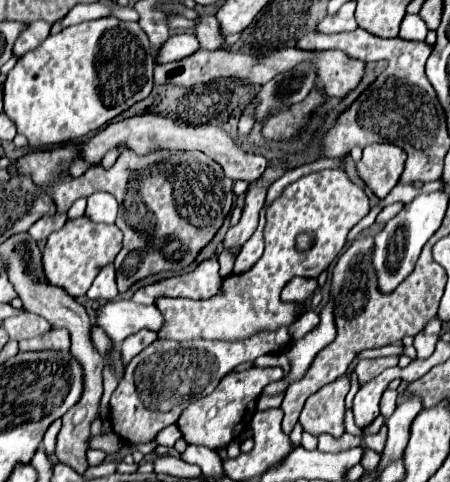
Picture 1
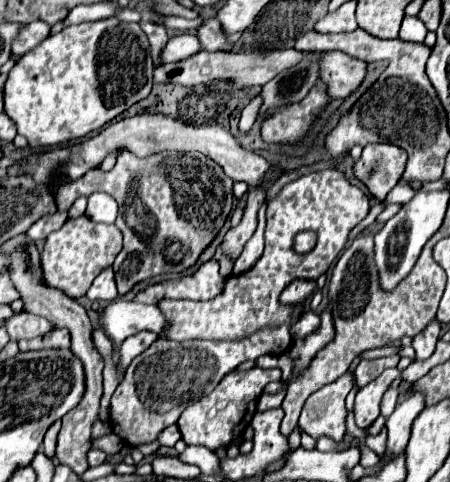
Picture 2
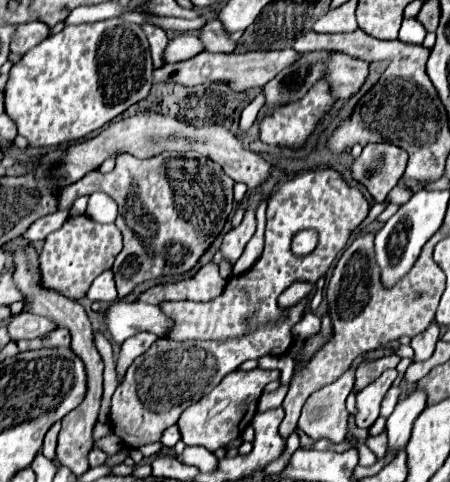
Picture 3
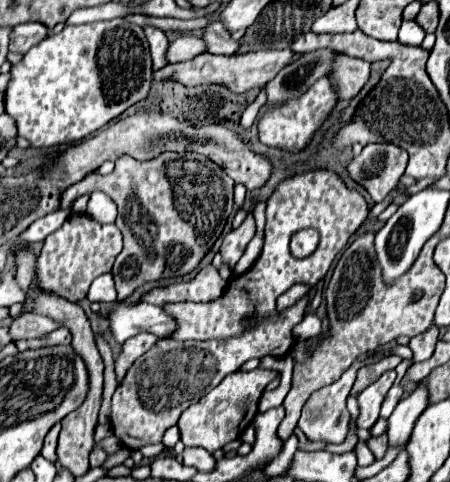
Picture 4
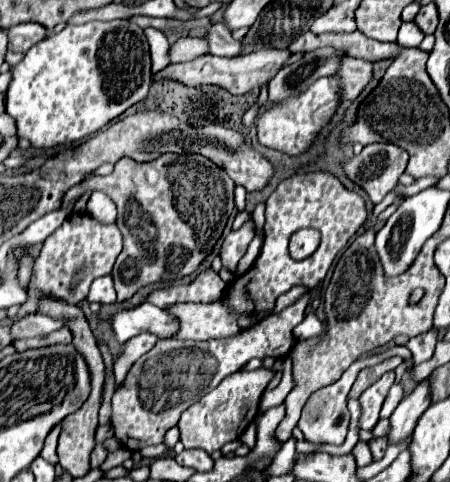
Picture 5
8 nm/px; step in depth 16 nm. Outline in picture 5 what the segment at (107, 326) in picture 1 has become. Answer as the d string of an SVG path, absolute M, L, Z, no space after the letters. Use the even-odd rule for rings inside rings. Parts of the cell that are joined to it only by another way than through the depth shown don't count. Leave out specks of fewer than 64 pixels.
M140 304L138 308L130 310L120 310L114 316L114 334L120 344L128 342L130 338L150 332L156 334L158 338L174 338L176 332L180 330L178 318L166 310L160 310L154 304Z

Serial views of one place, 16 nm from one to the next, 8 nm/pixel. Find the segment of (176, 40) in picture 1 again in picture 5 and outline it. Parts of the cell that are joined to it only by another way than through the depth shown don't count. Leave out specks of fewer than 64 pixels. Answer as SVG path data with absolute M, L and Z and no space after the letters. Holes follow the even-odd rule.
M192 36L180 38L170 48L172 62L188 62L188 60L196 60L206 54L210 54L210 50L208 50L208 42L204 38L192 38Z

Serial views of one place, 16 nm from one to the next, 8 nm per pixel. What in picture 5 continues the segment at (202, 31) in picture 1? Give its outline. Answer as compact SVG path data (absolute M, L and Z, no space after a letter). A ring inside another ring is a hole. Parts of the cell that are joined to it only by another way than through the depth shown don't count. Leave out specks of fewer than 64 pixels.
M212 24L210 32L206 34L206 40L210 44L210 52L214 56L226 56L234 58L242 54L242 42L234 40L230 30L224 24Z

